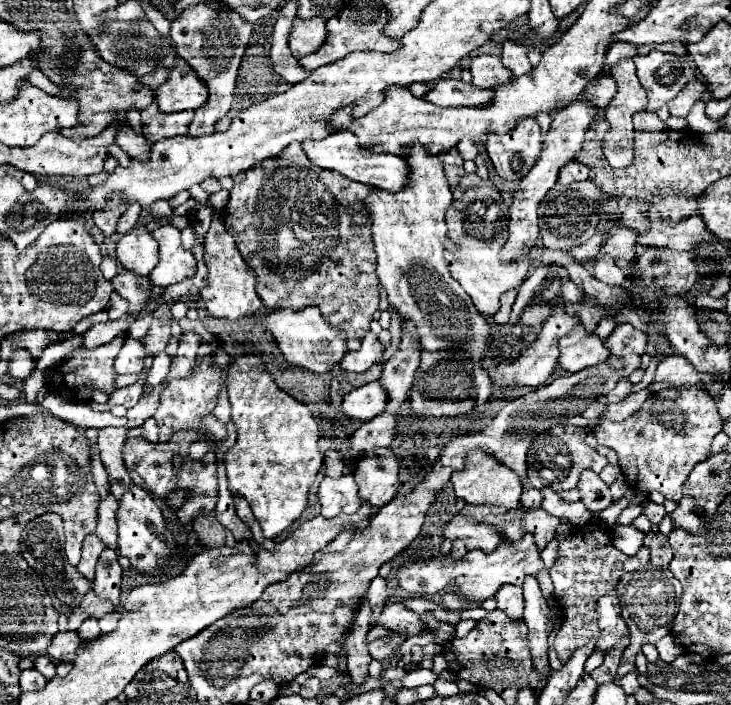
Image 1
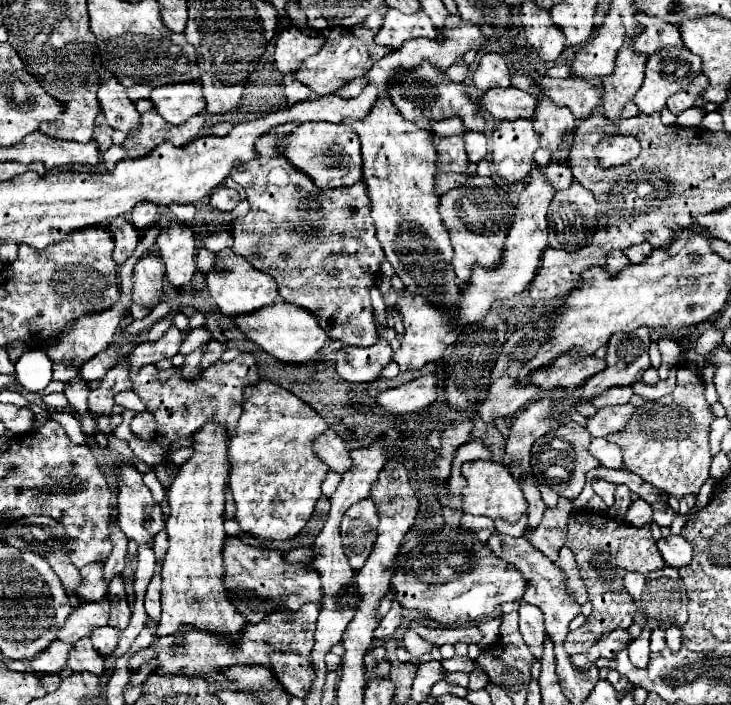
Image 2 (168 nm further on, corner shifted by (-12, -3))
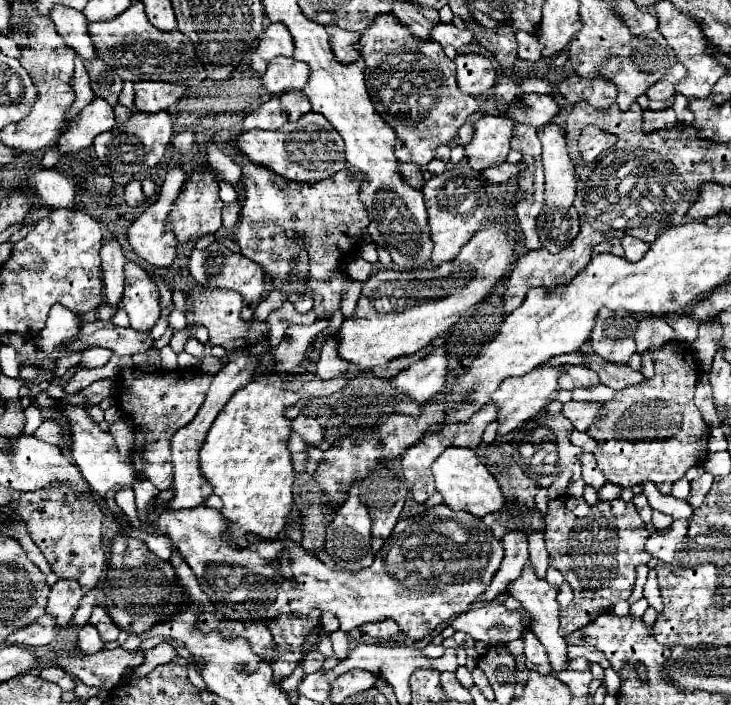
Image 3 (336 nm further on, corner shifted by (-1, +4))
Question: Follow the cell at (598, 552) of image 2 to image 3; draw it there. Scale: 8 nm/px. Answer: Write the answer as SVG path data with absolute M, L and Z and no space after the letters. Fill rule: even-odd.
M571 496L549 500L545 528L547 550L551 558L559 558L561 562L569 564L563 568L563 574L575 592L571 606L561 616L561 636L569 636L571 632L583 628L593 614L611 610L613 604L631 596L637 578L637 566L651 560L651 556L645 552L647 538L649 532L645 530L645 522L641 520L637 508L633 508L633 502L617 498L587 506L583 498ZM585 564L595 564L595 568L587 568Z

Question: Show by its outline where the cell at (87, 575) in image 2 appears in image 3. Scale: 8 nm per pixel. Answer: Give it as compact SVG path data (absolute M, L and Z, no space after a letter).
M57 580L51 586L47 612L57 618L57 626L65 628L71 624L71 618L79 608L79 600L83 598L83 594L83 588L75 580Z

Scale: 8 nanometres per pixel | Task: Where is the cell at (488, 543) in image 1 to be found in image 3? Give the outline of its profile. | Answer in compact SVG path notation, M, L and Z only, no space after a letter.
M525 564L525 572L513 580L513 584L509 584L509 592L507 596L515 598L521 602L521 608L529 614L529 628L535 632L535 636L541 640L541 644L547 650L549 656L549 664L553 668L553 674L567 670L569 666L569 656L567 656L567 644L565 638L559 634L559 602L557 602L557 586L551 586L545 578L535 576L535 568L529 564Z

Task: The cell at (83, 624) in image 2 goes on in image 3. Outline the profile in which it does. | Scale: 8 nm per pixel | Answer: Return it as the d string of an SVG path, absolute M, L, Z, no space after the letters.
M45 614L29 626L21 628L17 634L9 636L7 644L23 644L23 646L43 646L53 642L53 636L59 634L57 624L53 624L53 616Z

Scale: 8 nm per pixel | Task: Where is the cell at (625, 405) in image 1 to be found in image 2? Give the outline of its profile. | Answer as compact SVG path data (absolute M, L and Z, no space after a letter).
M626 403L626 405L618 405L618 407L604 407L598 409L594 417L588 419L586 423L586 431L590 433L590 437L606 437L610 433L622 431L628 423L628 419L634 415L634 405Z

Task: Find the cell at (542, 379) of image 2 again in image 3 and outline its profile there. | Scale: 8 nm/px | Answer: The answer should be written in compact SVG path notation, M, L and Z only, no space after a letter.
M537 366L533 368L529 374L525 376L517 376L517 378L509 378L505 380L491 396L491 402L495 402L499 406L497 412L497 422L499 422L499 436L515 430L519 424L523 424L525 420L537 416L551 400L555 400L555 392L559 390L559 374L561 374L563 366Z

